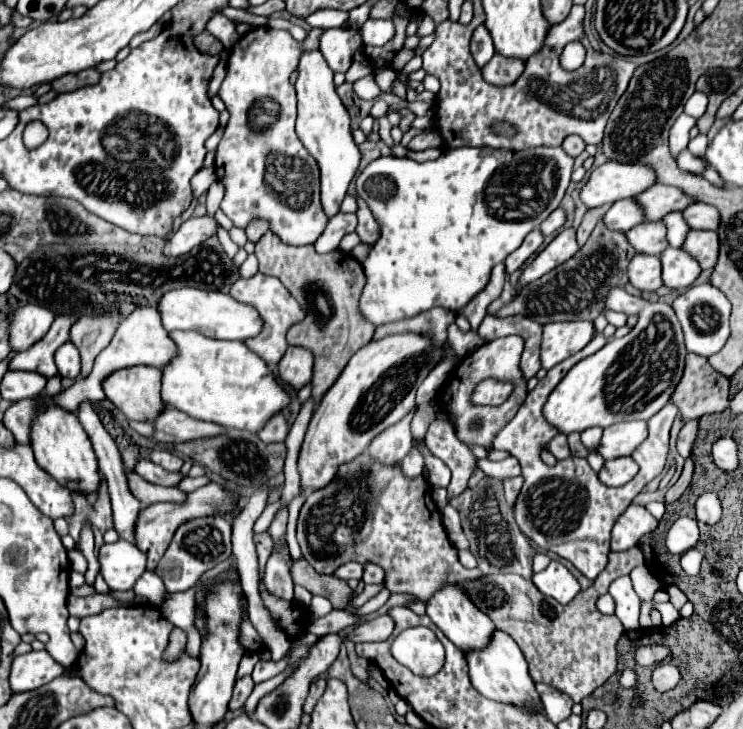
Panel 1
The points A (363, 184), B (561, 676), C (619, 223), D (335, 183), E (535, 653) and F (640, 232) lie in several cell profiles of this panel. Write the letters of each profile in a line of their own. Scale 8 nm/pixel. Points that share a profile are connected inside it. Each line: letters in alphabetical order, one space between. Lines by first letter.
A
B E
C
D
F

